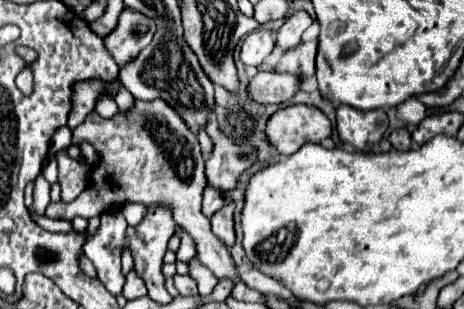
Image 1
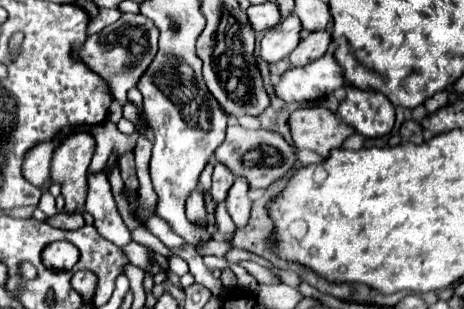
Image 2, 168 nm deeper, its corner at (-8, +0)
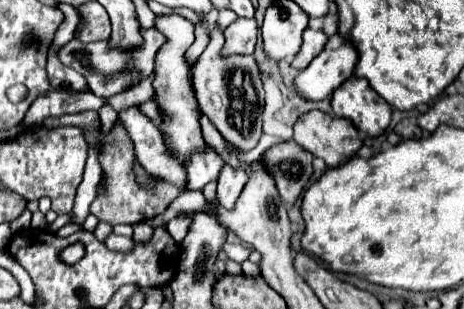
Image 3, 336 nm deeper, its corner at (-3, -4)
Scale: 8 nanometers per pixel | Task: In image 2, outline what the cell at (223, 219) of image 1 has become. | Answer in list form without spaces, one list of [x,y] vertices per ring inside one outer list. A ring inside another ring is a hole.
[[[236,178],[232,190],[228,192],[228,198],[226,198],[226,210],[232,218],[232,222],[236,224],[236,228],[244,228],[248,224],[248,218],[250,218],[250,198],[248,198],[248,184],[244,178]]]

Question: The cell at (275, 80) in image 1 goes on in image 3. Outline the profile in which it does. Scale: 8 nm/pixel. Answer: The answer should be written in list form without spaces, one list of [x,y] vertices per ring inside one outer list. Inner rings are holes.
[[[339,34],[329,36],[323,52],[295,78],[295,90],[301,98],[323,100],[353,76],[357,48]]]

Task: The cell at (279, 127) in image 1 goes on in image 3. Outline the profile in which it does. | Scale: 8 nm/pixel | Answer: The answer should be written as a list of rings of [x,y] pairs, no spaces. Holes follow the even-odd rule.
[[[311,110],[311,112],[303,114],[303,116],[297,120],[293,140],[295,140],[303,150],[307,150],[307,152],[311,152],[313,156],[317,156],[317,158],[314,157],[312,161],[314,171],[325,170],[327,166],[333,168],[333,166],[339,166],[341,162],[351,160],[351,158],[359,152],[359,148],[363,146],[363,138],[361,138],[359,130],[353,128],[351,120],[337,118],[337,116],[325,114],[325,112],[321,112],[321,110]]]

